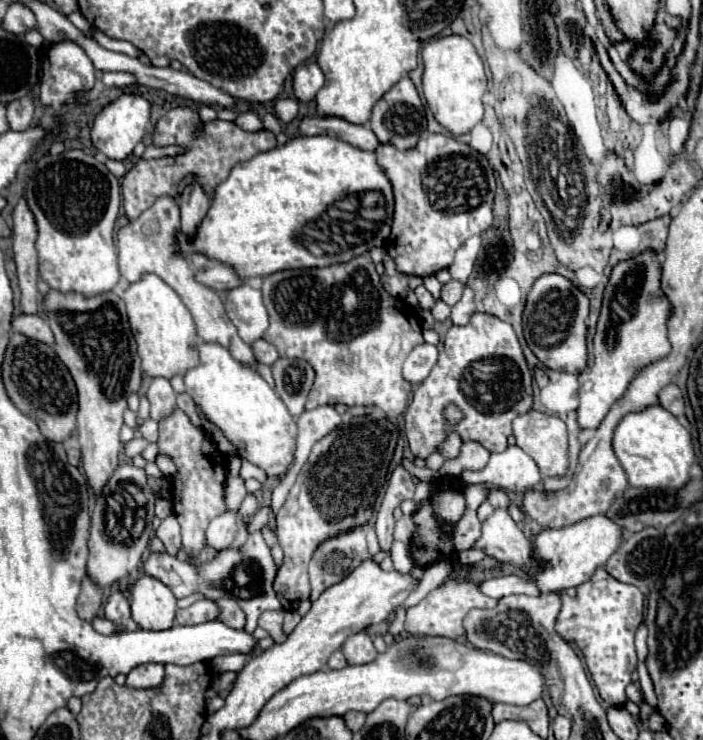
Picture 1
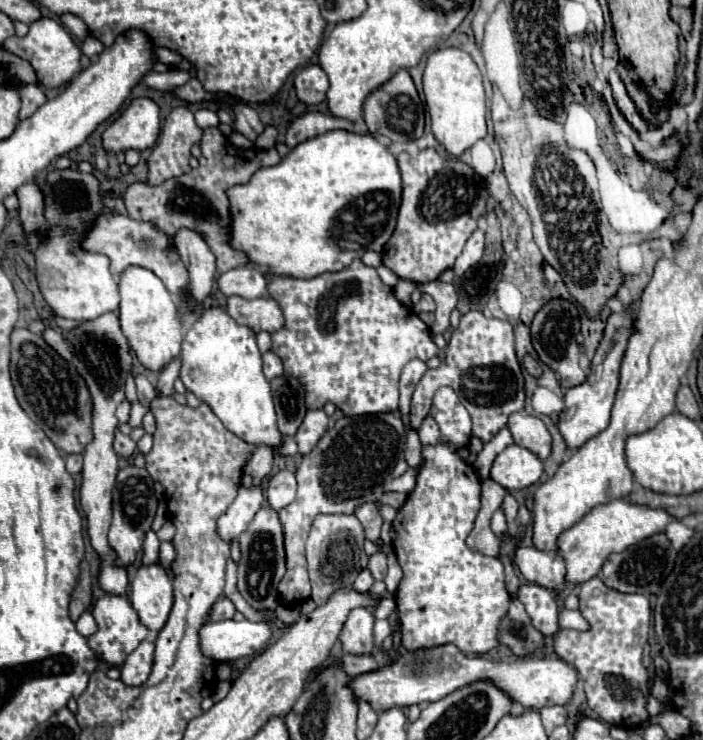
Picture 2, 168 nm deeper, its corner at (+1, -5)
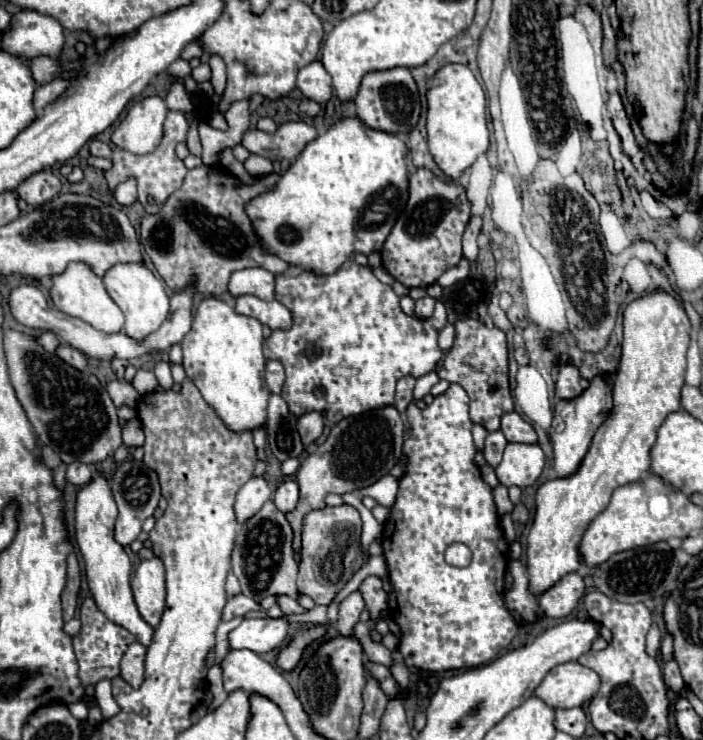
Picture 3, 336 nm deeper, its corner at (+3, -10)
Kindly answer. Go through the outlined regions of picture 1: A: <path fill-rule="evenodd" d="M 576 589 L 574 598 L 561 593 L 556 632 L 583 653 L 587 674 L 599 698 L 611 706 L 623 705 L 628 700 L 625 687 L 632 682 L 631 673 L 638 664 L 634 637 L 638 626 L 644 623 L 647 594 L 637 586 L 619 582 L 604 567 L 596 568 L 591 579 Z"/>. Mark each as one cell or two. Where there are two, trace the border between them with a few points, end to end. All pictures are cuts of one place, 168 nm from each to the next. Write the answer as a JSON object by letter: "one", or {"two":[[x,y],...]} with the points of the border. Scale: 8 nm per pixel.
{"A":"one"}

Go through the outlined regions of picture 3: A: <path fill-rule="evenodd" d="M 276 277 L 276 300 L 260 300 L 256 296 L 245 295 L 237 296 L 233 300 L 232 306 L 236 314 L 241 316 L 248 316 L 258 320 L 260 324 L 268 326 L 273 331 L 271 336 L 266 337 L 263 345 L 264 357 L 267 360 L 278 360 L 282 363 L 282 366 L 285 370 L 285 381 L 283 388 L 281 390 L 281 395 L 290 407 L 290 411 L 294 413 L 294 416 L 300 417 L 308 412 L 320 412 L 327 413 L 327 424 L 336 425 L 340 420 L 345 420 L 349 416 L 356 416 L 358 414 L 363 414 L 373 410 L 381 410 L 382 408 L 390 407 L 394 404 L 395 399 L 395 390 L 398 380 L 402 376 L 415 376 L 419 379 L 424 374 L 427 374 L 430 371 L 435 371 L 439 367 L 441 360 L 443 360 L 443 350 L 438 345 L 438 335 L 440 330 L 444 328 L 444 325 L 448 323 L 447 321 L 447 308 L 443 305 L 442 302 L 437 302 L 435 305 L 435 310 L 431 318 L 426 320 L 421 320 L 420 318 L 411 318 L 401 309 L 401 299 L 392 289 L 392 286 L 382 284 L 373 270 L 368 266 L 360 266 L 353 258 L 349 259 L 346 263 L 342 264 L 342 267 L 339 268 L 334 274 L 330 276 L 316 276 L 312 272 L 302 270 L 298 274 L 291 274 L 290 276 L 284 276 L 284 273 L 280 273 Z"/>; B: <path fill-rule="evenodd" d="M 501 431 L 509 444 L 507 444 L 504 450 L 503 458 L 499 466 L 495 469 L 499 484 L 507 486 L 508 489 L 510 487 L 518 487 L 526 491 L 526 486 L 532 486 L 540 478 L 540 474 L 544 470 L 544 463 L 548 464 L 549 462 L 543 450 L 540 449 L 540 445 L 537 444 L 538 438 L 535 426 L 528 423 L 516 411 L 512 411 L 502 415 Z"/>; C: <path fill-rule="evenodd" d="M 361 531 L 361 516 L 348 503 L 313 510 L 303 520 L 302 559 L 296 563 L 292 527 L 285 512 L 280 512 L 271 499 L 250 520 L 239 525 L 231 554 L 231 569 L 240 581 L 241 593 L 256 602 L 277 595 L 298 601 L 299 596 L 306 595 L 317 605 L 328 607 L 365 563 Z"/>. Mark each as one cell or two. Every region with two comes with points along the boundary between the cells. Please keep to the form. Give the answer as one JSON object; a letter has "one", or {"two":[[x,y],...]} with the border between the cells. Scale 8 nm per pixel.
{"A":{"two":[[276,300],[290,312],[291,326],[273,331]]},"B":{"two":[[509,443],[523,443],[536,443]]},"C":{"two":[[298,563],[296,587],[301,594]]}}

